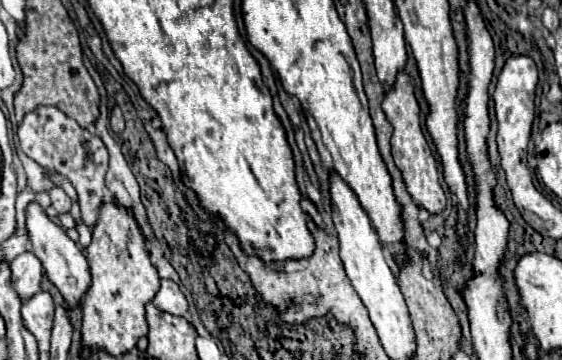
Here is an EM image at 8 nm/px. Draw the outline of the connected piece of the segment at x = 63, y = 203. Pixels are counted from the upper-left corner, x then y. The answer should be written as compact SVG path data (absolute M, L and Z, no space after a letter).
M53 186L53 188L49 190L49 196L51 196L51 206L53 206L59 214L61 214L61 212L69 212L69 208L71 208L71 198L65 194L63 188Z

